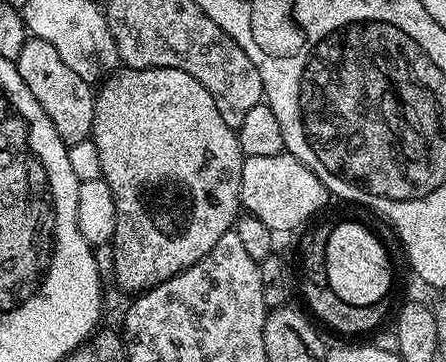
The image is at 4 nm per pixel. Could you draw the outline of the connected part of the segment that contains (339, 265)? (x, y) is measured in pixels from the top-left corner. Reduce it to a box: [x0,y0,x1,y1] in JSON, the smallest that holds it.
[326,221,393,305]

